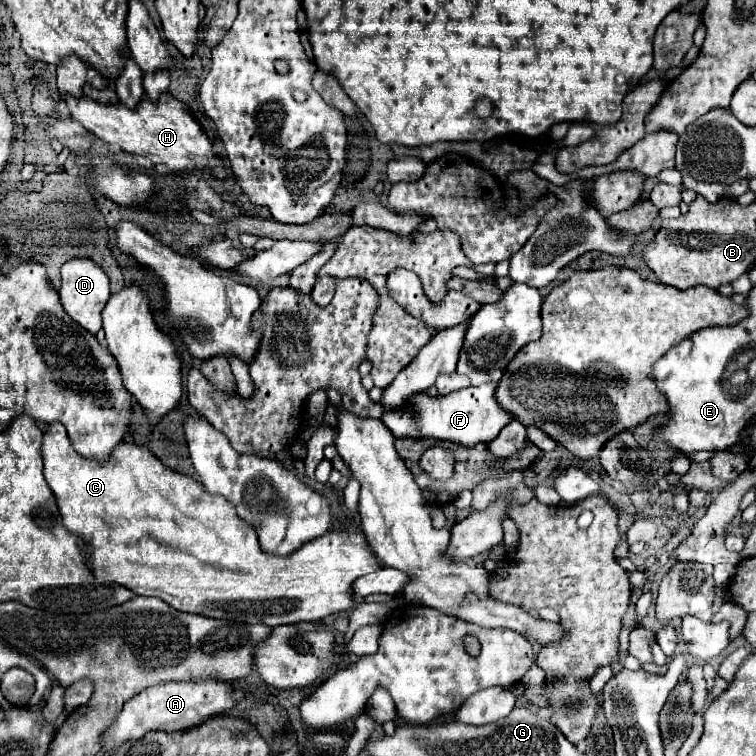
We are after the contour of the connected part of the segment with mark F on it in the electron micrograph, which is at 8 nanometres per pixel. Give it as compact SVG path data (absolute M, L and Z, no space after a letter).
M483 383L479 387L467 387L467 389L461 389L453 395L447 395L447 397L429 397L429 395L417 395L413 397L411 405L407 405L405 409L401 411L385 411L383 413L383 423L387 425L387 429L395 435L395 437L429 437L429 439L437 439L437 441L451 441L451 443L457 443L457 445L477 445L477 443L487 443L487 441L493 441L501 429L511 423L515 419L513 413L505 411L497 399L495 399L495 389L497 389L497 383Z

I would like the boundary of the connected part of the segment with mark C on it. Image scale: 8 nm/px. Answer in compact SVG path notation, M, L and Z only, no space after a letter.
M49 423L43 427L41 457L45 463L43 473L57 499L63 525L75 535L91 537L91 551L85 559L89 571L103 583L117 583L137 595L159 597L177 611L251 625L265 623L269 627L299 621L313 623L327 615L353 609L351 583L381 567L365 543L365 535L343 529L305 543L289 557L263 553L255 529L239 519L235 507L225 497L211 495L199 481L167 469L147 447L123 441L107 463L97 463L73 449L61 423Z

